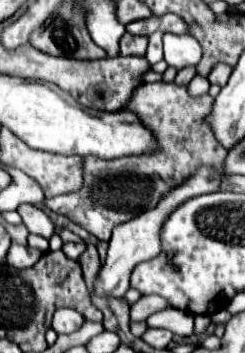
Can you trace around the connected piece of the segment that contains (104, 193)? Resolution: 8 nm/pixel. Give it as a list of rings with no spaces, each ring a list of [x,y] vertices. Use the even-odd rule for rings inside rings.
[[[174,82],[138,86],[138,90],[134,90],[134,98],[130,98],[130,106],[124,106],[124,110],[138,114],[138,118],[142,118],[142,122],[154,130],[154,136],[158,138],[158,146],[162,146],[162,150],[158,150],[158,154],[140,154],[134,158],[118,160],[82,158],[84,176],[80,190],[76,190],[76,194],[62,194],[44,200],[44,204],[50,210],[68,216],[98,240],[108,240],[114,226],[154,208],[168,190],[184,182],[190,174],[196,172],[198,166],[222,166],[226,148],[204,124],[206,114],[212,110],[212,102],[214,98],[210,94],[192,98],[186,86],[176,86]]]

